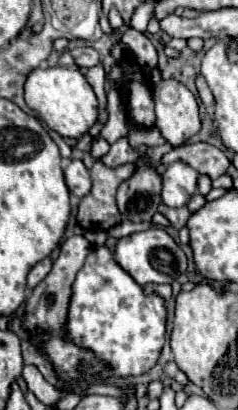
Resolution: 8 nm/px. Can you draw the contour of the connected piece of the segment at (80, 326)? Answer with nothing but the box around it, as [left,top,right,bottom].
[65,247,165,377]

